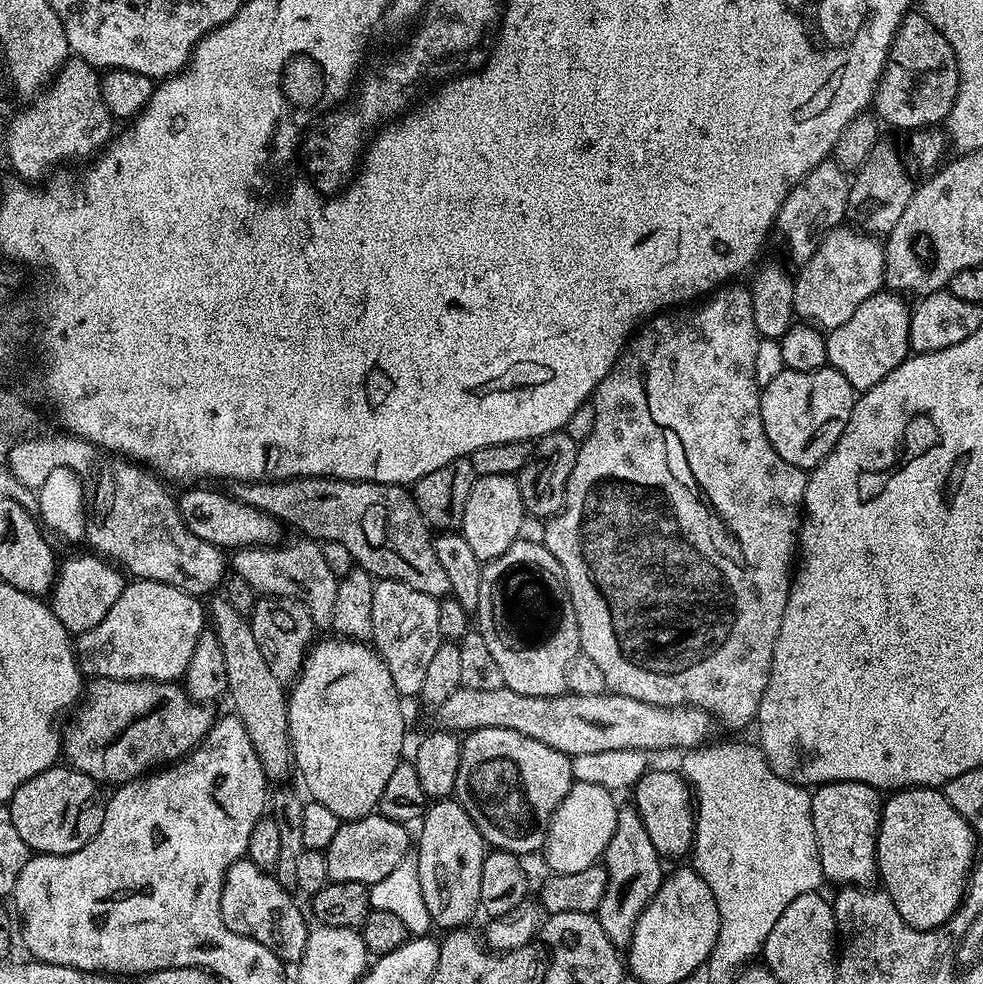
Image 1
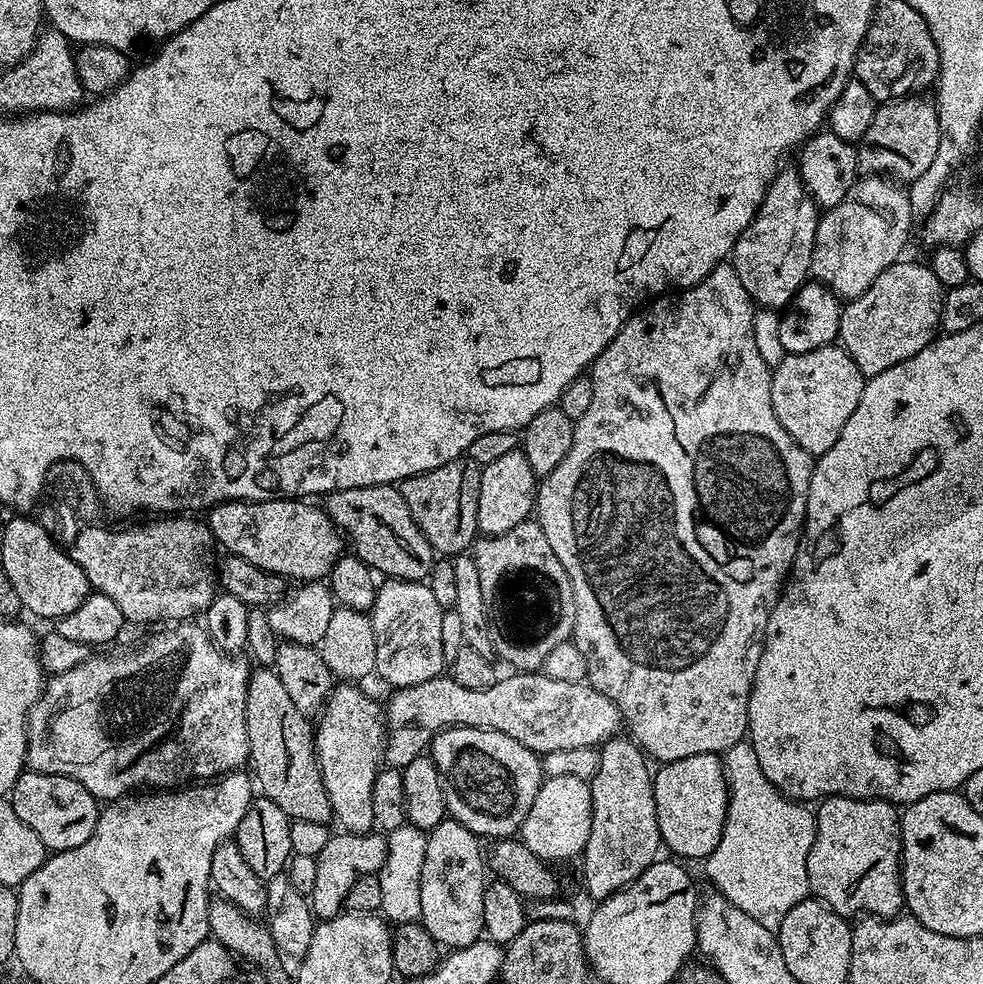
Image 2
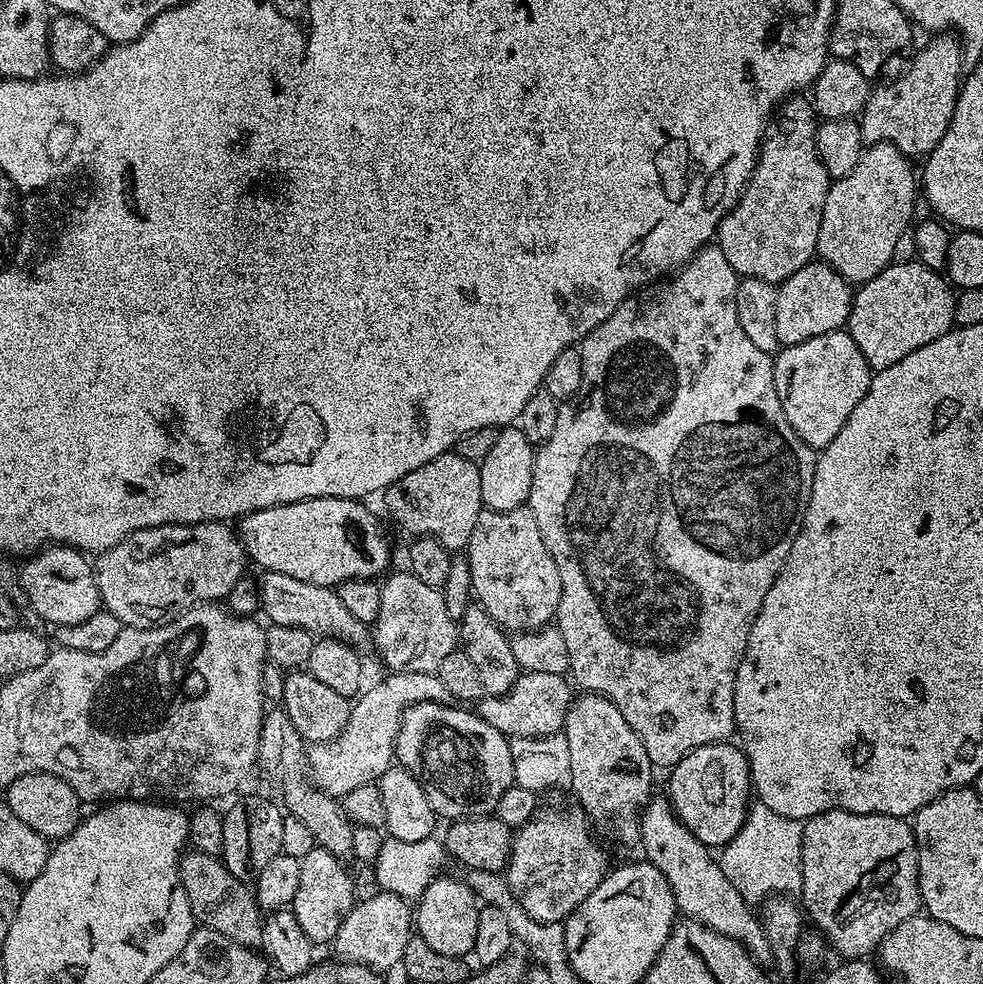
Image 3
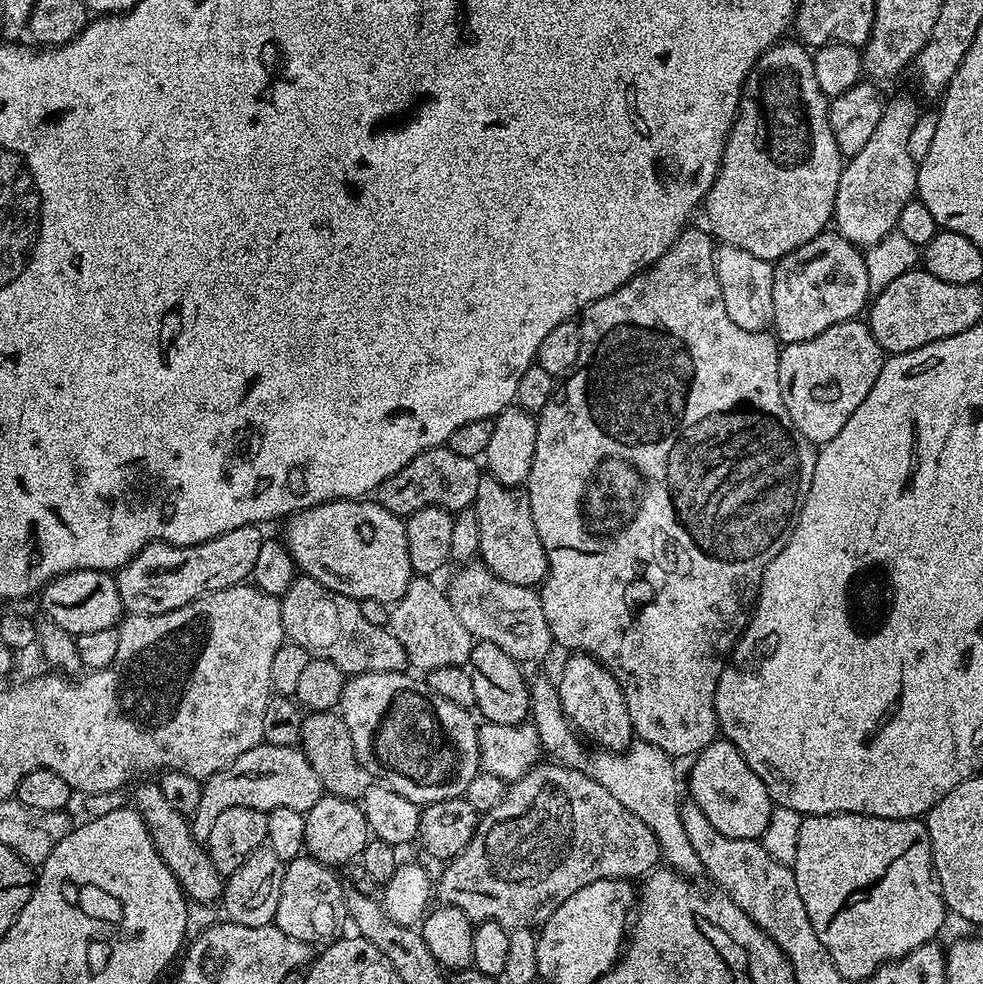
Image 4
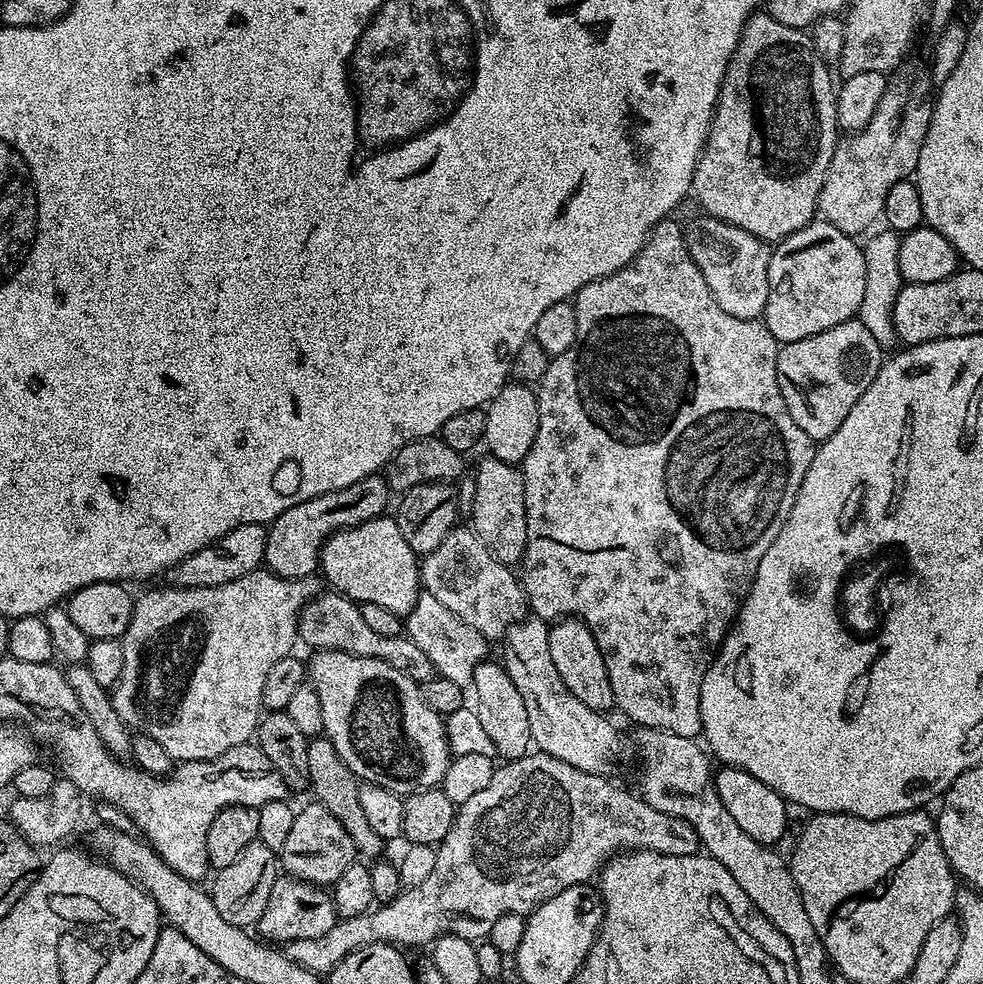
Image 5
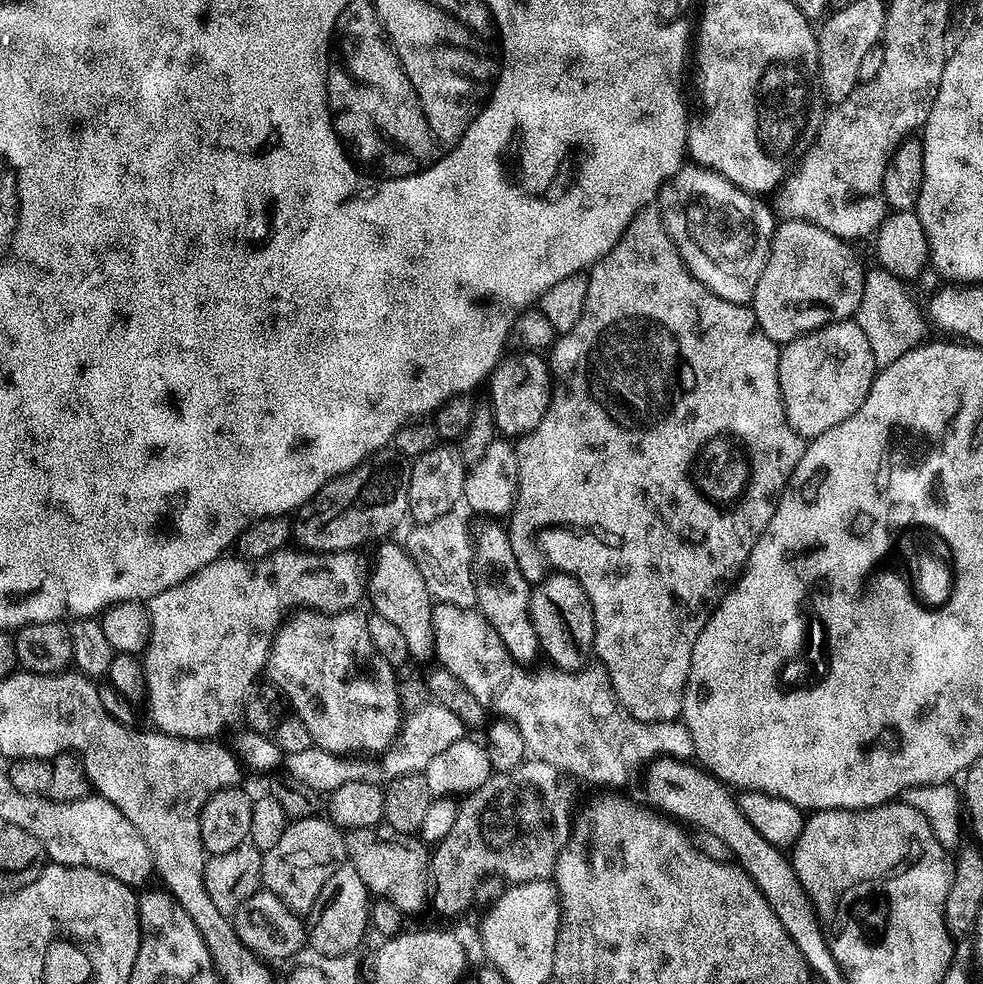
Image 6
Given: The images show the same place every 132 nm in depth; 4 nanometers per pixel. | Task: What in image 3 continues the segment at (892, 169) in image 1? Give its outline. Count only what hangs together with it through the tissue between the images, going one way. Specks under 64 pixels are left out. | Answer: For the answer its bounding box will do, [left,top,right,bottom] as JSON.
[858,34,966,158]

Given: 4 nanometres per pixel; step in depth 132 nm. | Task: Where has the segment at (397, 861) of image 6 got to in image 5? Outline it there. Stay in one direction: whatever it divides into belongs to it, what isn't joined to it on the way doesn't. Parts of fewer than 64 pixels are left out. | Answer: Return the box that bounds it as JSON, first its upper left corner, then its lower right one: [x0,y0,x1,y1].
[306,738,386,857]

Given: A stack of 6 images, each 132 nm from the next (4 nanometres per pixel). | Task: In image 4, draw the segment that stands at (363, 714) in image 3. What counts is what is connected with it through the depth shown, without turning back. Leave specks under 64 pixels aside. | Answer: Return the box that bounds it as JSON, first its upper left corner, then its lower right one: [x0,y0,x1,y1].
[190,742,321,842]

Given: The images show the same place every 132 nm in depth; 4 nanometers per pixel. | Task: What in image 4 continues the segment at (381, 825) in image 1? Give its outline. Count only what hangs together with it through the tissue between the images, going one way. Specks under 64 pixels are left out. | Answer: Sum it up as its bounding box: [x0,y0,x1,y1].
[274,854,346,946]

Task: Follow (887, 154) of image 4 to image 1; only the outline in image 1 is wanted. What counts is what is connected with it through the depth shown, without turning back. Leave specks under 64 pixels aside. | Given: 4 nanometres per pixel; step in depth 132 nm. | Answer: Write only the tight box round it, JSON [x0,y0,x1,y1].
[795,226,885,330]

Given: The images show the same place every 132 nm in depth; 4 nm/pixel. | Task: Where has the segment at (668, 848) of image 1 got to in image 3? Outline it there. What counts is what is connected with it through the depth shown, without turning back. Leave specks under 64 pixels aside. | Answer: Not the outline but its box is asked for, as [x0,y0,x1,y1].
[666,742,753,850]

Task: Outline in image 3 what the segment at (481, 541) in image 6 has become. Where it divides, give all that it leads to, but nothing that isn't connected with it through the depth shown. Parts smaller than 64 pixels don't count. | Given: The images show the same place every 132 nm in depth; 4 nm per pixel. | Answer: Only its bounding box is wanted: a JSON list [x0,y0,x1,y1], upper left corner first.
[639,795,772,966]

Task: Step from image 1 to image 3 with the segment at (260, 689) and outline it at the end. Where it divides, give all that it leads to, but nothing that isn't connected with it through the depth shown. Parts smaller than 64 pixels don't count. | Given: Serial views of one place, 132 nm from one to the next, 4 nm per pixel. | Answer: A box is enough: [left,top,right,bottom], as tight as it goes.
[259,706,354,858]

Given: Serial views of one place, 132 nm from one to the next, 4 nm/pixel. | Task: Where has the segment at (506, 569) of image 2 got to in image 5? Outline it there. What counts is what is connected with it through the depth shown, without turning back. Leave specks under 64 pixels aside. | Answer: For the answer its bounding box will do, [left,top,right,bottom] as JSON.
[470,454,526,566]

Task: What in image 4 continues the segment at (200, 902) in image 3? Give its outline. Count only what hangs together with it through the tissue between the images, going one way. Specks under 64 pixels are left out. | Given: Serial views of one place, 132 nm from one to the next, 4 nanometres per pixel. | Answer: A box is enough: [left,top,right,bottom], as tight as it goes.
[132,784,223,902]

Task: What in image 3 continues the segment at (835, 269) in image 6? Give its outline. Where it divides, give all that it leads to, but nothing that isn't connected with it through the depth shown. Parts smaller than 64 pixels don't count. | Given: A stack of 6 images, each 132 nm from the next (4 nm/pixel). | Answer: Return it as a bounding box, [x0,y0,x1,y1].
[775,262,853,345]

